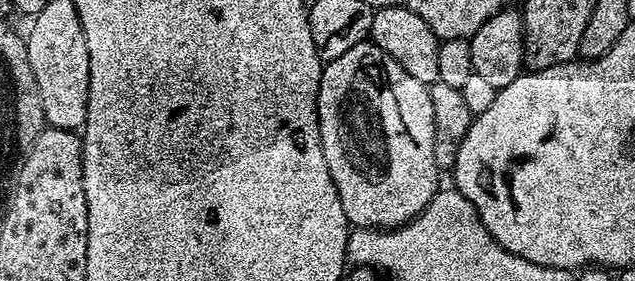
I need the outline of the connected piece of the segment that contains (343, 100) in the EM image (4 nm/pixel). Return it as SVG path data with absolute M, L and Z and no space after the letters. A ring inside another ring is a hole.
M368 39L345 55L326 62L319 84L319 134L329 175L341 195L348 226L355 229L397 229L423 212L441 188L441 171L433 159L433 99L430 88L393 63Z

